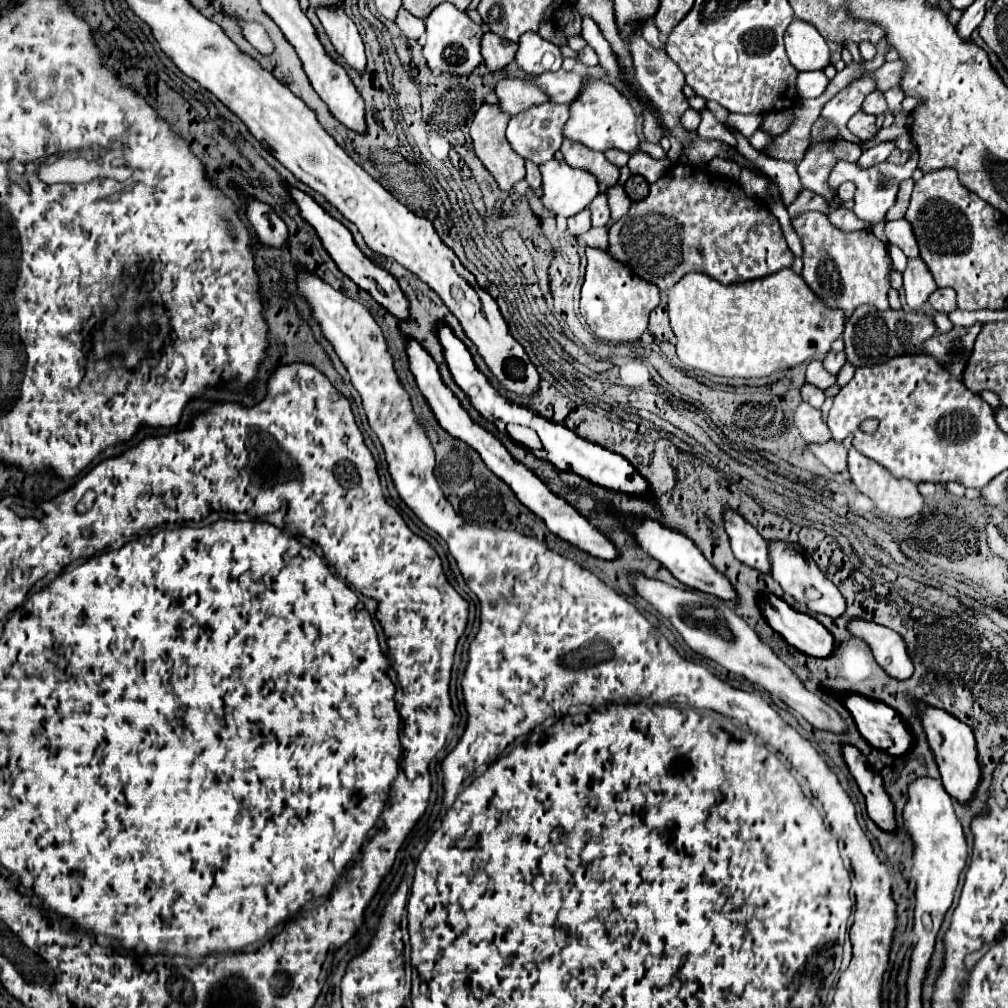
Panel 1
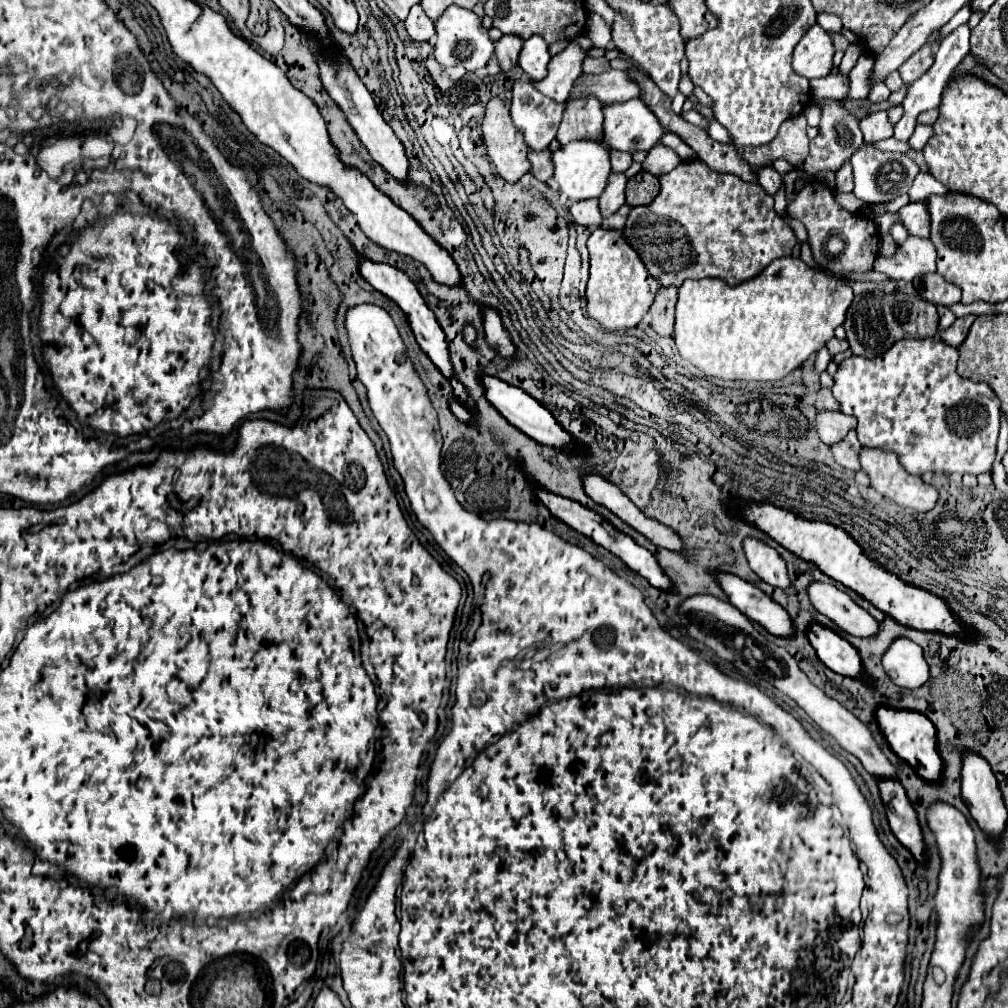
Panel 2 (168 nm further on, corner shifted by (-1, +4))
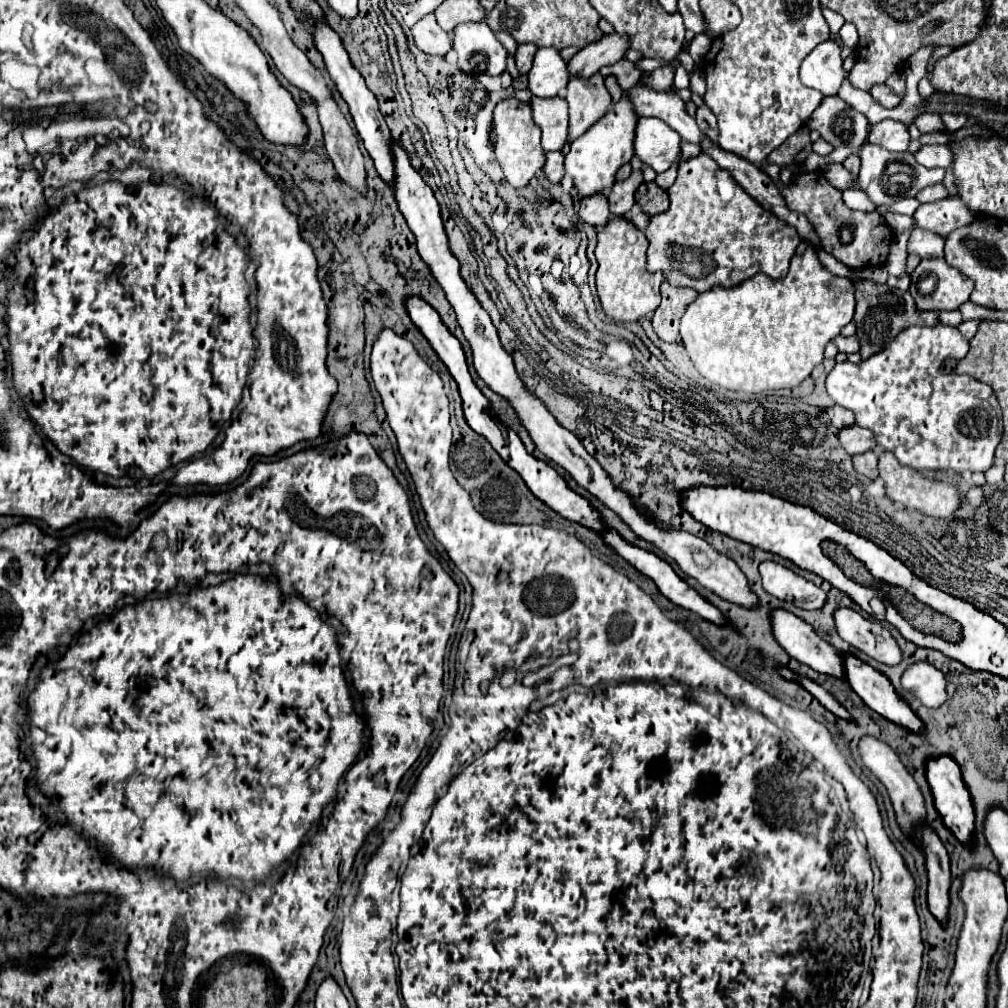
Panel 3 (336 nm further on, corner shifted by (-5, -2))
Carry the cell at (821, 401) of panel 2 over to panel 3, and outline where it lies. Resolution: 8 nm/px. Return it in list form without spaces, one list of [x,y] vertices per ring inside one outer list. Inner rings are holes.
[[[831,406],[829,414],[831,414],[831,422],[833,422],[835,428],[843,428],[843,426],[849,426],[849,424],[855,422],[851,410],[847,410],[843,406]]]

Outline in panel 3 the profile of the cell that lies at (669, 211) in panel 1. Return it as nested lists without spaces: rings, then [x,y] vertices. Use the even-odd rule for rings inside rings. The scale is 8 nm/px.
[[[707,154],[679,164],[679,176],[667,190],[669,210],[651,216],[645,236],[649,240],[647,270],[663,272],[673,286],[707,292],[713,286],[731,288],[763,272],[783,278],[801,238],[795,228],[767,212],[741,190],[731,176]],[[679,248],[699,250],[679,250]]]

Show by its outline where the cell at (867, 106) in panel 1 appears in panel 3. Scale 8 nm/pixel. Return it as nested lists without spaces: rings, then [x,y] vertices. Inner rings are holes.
[[[885,84],[873,86],[873,88],[871,88],[871,96],[873,96],[881,106],[885,106],[885,108],[895,108],[895,106],[901,102],[901,98],[899,98],[889,86],[885,86]]]

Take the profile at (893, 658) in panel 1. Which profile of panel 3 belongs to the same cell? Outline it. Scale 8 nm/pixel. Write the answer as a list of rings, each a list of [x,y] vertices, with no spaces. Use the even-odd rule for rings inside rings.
[[[919,660],[901,674],[901,686],[911,692],[921,704],[937,708],[945,702],[945,676],[925,660]]]

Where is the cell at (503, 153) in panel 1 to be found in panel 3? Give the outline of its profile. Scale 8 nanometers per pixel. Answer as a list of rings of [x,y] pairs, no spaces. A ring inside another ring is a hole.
[[[517,98],[501,100],[493,110],[493,126],[491,134],[495,140],[495,154],[501,164],[501,170],[507,178],[507,182],[515,188],[527,186],[529,180],[543,168],[543,148],[539,142],[539,128],[535,126],[531,118],[531,106],[525,102],[519,102]]]

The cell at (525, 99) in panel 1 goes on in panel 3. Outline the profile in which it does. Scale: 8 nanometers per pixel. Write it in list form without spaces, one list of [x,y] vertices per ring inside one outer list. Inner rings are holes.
[[[613,32],[609,36],[603,36],[599,42],[585,46],[571,60],[567,60],[569,78],[573,78],[575,74],[579,74],[579,78],[587,78],[587,76],[599,72],[601,66],[621,60],[621,56],[627,48],[629,48],[627,40],[621,38],[619,34]]]

